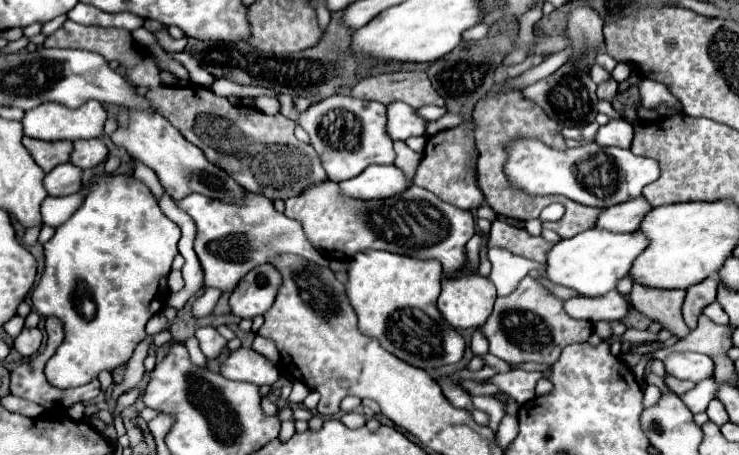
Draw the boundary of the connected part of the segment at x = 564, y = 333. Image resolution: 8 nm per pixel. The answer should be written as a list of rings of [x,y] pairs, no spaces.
[[[526,276],[512,294],[496,298],[494,312],[482,326],[482,332],[490,342],[490,354],[502,358],[508,364],[538,362],[544,366],[552,366],[564,346],[586,342],[592,330],[592,322],[570,318],[562,308],[562,300],[554,298],[530,276]]]

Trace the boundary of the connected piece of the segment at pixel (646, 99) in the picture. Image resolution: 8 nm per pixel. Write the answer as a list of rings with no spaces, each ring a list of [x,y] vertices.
[[[642,80],[642,84],[640,84],[640,96],[642,96],[642,104],[646,108],[656,108],[660,104],[666,104],[666,106],[672,106],[672,108],[680,106],[678,98],[674,98],[668,92],[668,88],[664,84],[654,82],[654,80]]]

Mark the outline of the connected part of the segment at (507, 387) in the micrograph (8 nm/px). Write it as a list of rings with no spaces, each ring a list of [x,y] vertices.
[[[510,370],[506,374],[494,374],[490,382],[494,382],[500,392],[512,396],[518,404],[526,404],[534,400],[534,386],[542,378],[542,372],[524,372],[524,370]]]

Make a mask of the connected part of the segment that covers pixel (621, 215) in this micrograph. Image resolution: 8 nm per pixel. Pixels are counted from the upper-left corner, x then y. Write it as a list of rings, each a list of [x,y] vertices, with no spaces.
[[[640,196],[638,200],[630,200],[630,204],[616,204],[614,208],[606,208],[596,218],[596,228],[608,230],[608,232],[634,232],[638,224],[642,222],[642,216],[650,212],[650,204],[646,204],[646,198]]]

